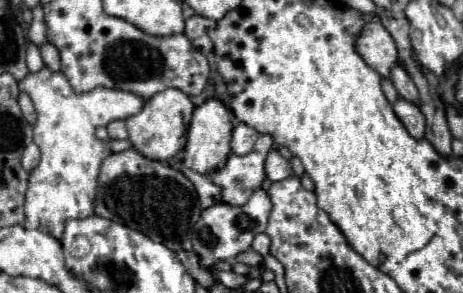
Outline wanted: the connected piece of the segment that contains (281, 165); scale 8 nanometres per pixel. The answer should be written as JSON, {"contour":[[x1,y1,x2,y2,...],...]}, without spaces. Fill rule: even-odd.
{"contour":[[270,150,268,158,266,158,266,176,272,180,272,182,278,182,278,180,284,180,288,176,292,176,292,166,286,158,282,158,276,150]]}

